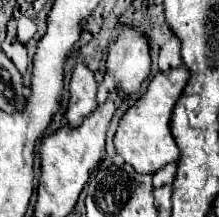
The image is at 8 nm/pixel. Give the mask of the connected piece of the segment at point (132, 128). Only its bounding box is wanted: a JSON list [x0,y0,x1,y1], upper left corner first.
[114,66,190,174]

